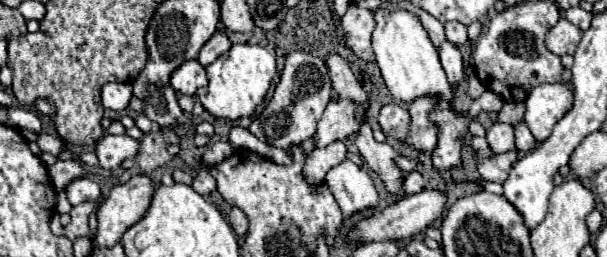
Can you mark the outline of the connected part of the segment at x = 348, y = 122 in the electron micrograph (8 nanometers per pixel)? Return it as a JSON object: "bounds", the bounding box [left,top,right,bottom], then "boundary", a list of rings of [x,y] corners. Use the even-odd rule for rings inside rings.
{"bounds":[314,98,360,148],"boundary":[[[332,98],[318,122],[314,134],[314,148],[324,148],[336,140],[344,140],[352,136],[360,126],[360,122],[354,118],[356,108],[358,106],[350,100]]]}

